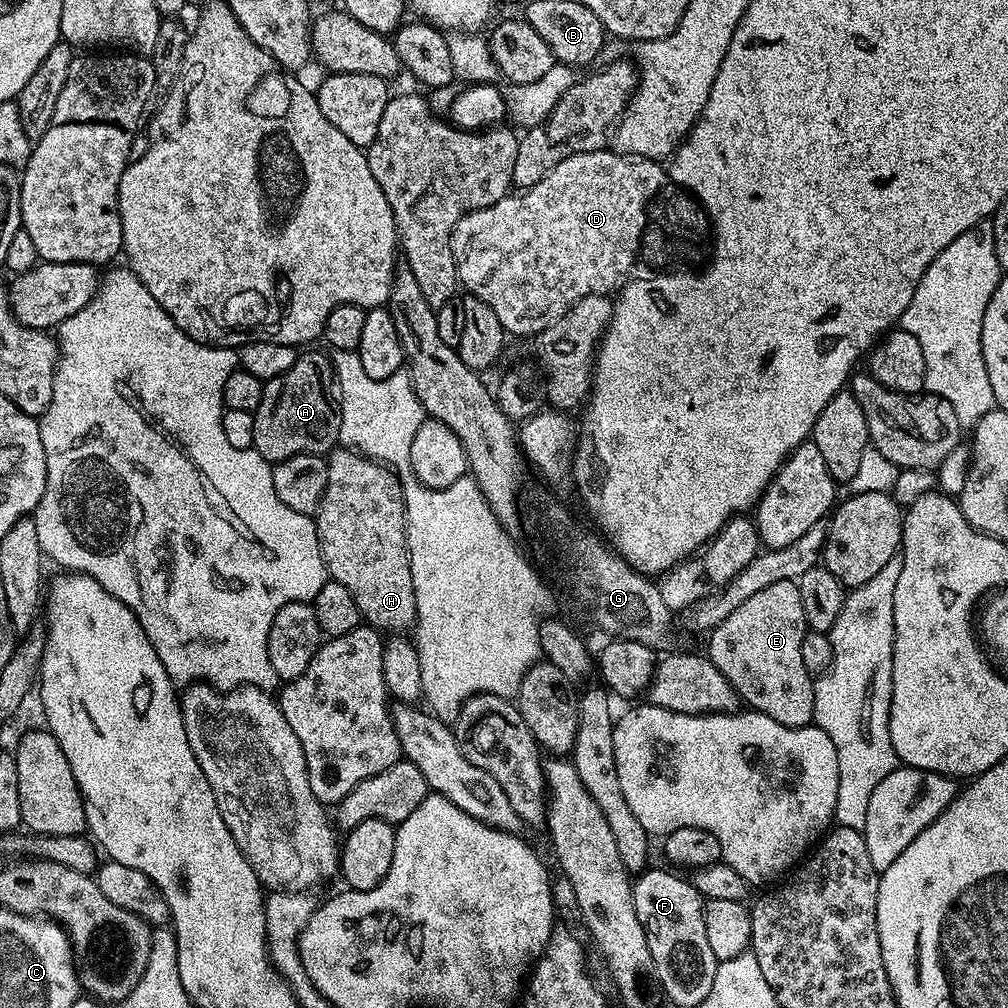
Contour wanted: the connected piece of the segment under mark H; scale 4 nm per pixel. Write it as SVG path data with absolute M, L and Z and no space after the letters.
M343 446L337 447L335 450L327 453L328 461L328 477L326 478L326 490L320 499L320 506L314 513L316 522L316 533L320 539L320 555L324 559L324 565L328 567L329 577L338 582L342 582L342 586L346 586L346 590L350 590L350 594L354 594L354 598L358 602L358 610L361 617L371 627L379 630L384 634L404 634L416 623L416 599L414 598L414 582L410 574L410 558L408 557L408 539L406 538L406 518L404 517L404 488L400 484L400 478L393 469L387 464L380 463L379 460L372 460L368 456L363 456L360 452L354 452L351 448Z

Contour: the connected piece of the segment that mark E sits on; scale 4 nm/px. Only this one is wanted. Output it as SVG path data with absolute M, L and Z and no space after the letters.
M795 580L774 582L766 586L766 590L758 590L758 594L746 598L746 602L742 602L730 618L722 618L720 625L707 633L706 655L710 662L714 662L722 678L734 686L749 709L774 718L774 722L782 722L782 726L807 728L813 723L814 677L802 662L802 638L809 631L806 610L802 610L799 583Z

